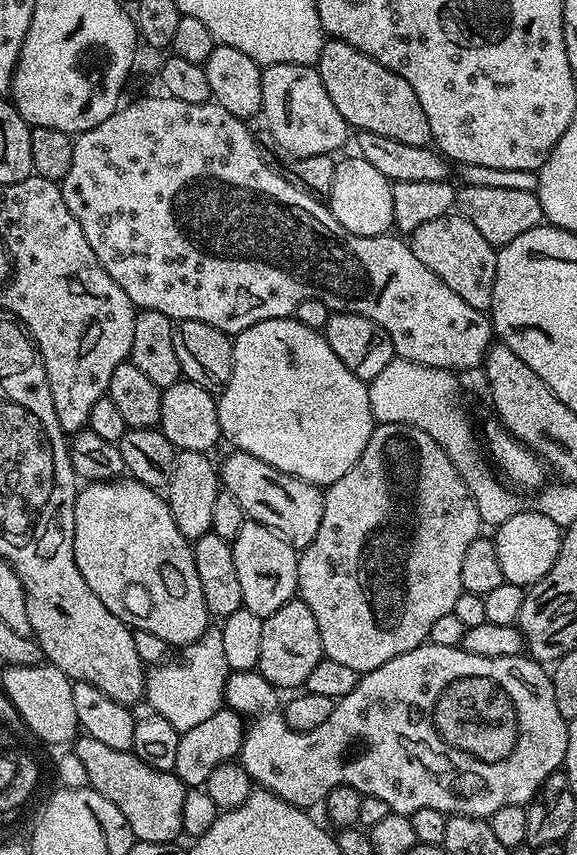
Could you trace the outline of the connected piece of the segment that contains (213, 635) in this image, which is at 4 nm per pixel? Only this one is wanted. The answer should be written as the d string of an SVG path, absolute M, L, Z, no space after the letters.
M209 630L202 634L202 638L198 638L193 644L187 645L179 653L180 661L177 664L160 664L157 668L149 667L147 669L146 675L144 677L144 700L147 706L153 713L161 715L162 718L166 718L168 720L172 720L173 718L177 718L176 716L192 716L188 718L199 718L201 716L209 716L210 714L214 714L219 710L219 708L224 704L224 684L228 680L230 675L230 669L228 663L226 662L226 654L222 651L222 638L220 637L219 631L216 630Z

